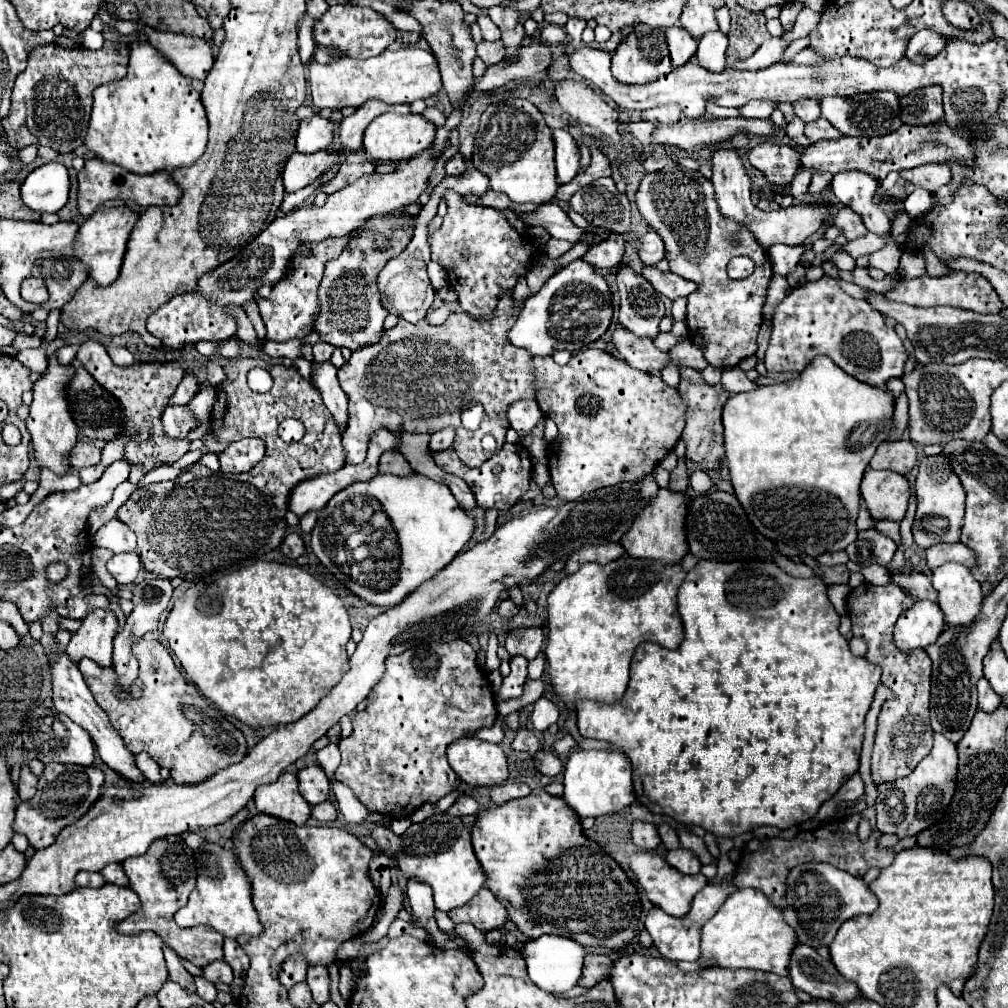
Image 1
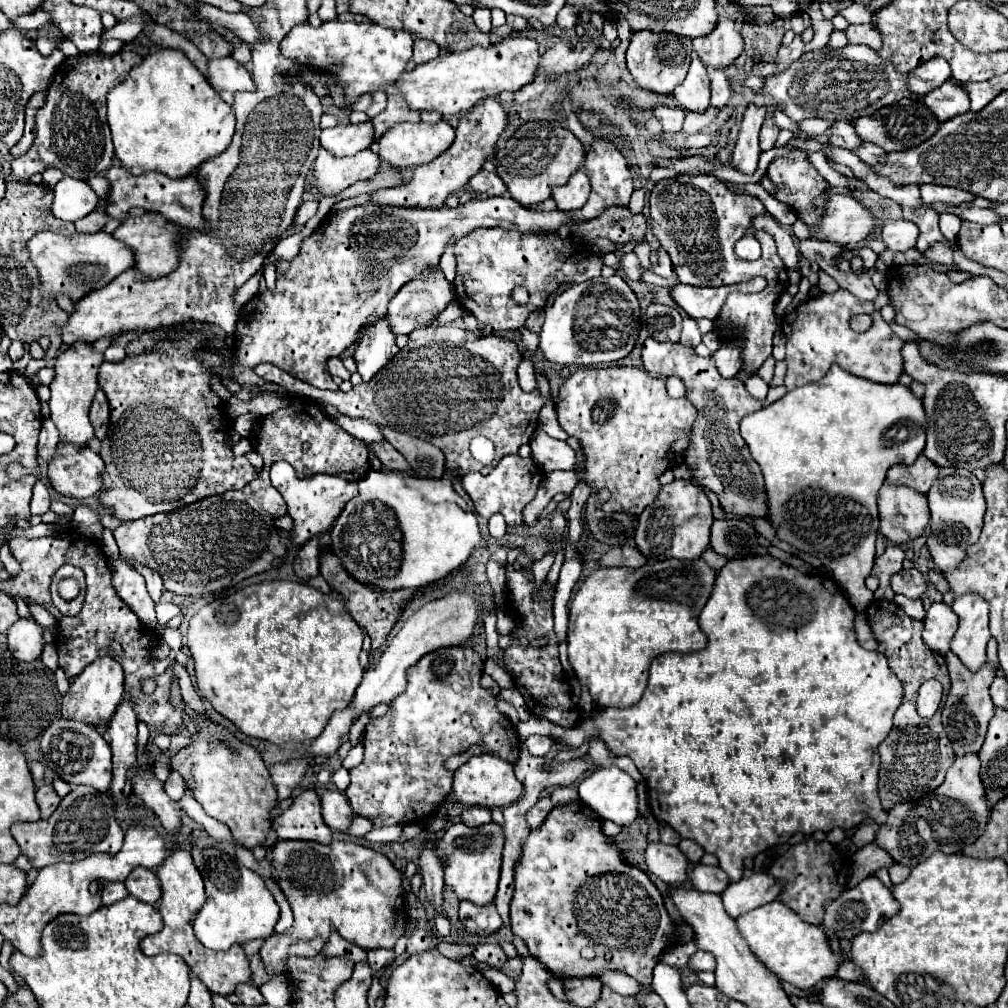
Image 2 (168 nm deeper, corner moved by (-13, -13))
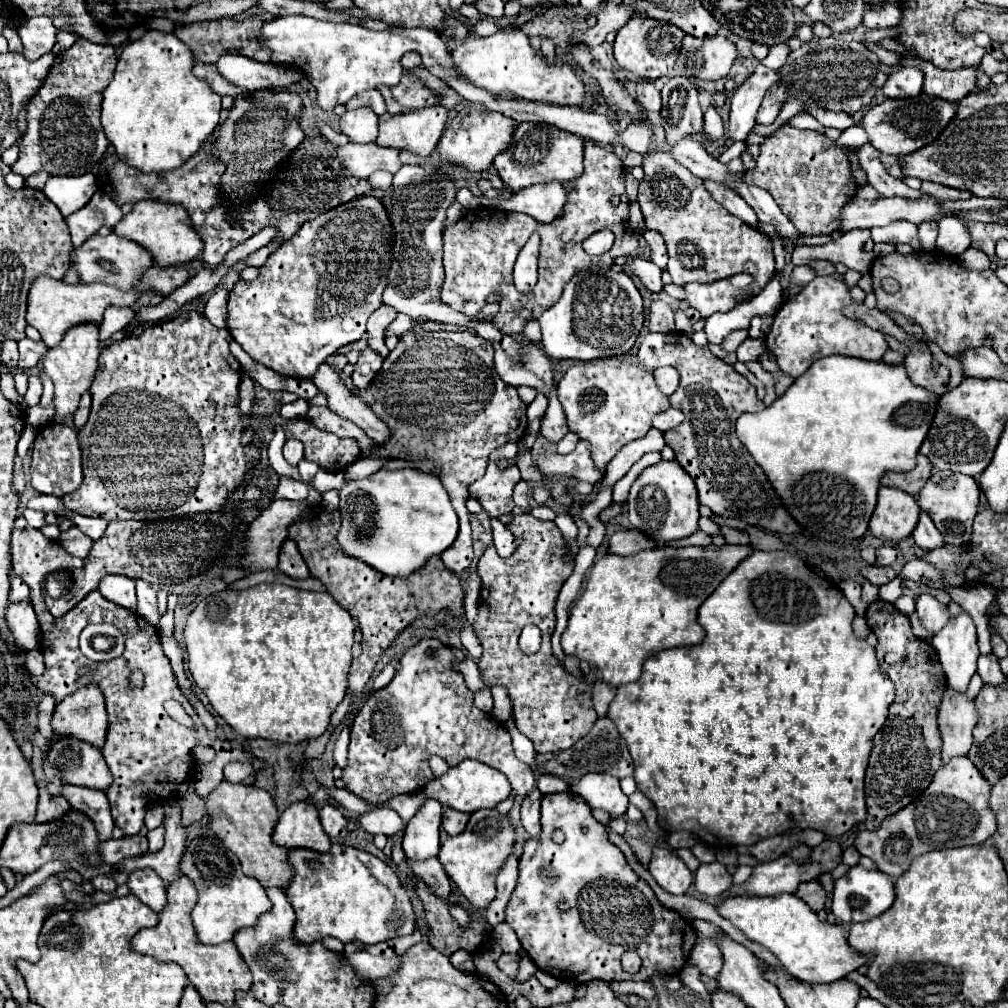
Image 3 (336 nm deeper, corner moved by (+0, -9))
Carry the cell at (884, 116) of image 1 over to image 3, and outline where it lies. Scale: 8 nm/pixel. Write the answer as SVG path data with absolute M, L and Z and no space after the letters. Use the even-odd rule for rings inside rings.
M917 95L913 99L885 99L879 105L871 105L861 119L861 127L865 129L869 143L881 153L891 155L907 155L917 151L919 147L931 143L945 125L953 119L957 105L941 99L933 99L927 95Z

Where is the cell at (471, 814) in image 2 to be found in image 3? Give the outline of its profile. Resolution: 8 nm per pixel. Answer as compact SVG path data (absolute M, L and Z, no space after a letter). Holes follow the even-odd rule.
M445 809L443 811L443 829L449 835L457 835L459 831L463 831L467 821L469 821L469 813L461 813L457 809Z

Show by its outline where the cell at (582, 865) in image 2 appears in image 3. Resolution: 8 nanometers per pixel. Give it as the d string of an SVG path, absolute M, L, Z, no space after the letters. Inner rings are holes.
M571 791L543 795L541 835L527 839L523 845L523 855L519 857L519 881L507 903L505 921L515 929L523 951L527 951L541 971L557 973L553 975L555 979L573 985L587 983L589 979L603 979L609 983L625 979L639 981L649 979L655 971L677 975L695 943L691 923L659 903L651 887L627 865L621 849L609 841L605 827L593 819L591 807ZM553 829L561 829L565 833L565 841L561 845L551 841ZM561 903L567 903L569 909L561 911ZM625 951L635 951L641 957L643 965L639 973L627 973L621 967L621 955Z

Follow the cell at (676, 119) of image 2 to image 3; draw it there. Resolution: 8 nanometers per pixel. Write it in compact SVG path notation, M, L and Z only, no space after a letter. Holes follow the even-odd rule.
M637 83L635 97L645 113L661 113L661 95L651 83Z

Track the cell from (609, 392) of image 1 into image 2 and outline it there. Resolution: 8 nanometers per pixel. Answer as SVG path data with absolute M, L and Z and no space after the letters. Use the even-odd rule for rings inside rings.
M584 367L578 369L562 387L558 395L556 405L560 427L576 437L582 443L586 465L584 465L584 477L592 491L608 489L612 497L602 505L602 511L606 513L628 513L628 515L640 515L642 509L646 509L654 495L660 491L658 477L666 469L674 469L676 465L684 463L684 451L688 447L688 437L692 431L692 423L696 419L694 405L684 399L674 399L668 395L666 385L662 379L652 377L644 369L638 367Z

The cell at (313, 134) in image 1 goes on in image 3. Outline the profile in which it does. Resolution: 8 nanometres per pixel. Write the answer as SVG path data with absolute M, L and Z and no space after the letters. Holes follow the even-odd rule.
M371 109L347 111L339 119L341 133L349 137L351 143L373 143L377 139L379 117Z

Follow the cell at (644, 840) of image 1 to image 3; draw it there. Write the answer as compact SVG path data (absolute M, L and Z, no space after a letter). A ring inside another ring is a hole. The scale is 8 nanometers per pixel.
M653 847L649 871L659 883L659 887L663 887L671 895L687 893L689 885L693 883L693 873L685 867L685 863L671 849Z

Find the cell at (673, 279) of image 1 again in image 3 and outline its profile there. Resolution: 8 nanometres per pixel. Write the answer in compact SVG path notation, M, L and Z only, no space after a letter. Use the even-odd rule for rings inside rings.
M739 273L727 279L713 281L713 283L687 283L685 289L685 299L693 309L701 313L701 317L709 317L717 311L729 311L737 305L737 291L747 287L753 281L751 275Z

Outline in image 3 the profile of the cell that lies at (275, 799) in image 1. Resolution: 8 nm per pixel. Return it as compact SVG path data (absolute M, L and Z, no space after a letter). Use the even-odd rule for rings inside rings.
M295 801L291 803L275 823L273 843L295 849L307 847L313 851L329 851L331 839L325 835L317 807L311 801Z

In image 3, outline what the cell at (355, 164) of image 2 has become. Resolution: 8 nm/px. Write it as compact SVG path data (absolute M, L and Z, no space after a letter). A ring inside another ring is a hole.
M347 143L333 151L333 159L339 159L341 167L357 179L367 179L377 169L387 169L391 173L397 173L401 167L397 155L399 155L397 149L379 147L375 143L367 145Z

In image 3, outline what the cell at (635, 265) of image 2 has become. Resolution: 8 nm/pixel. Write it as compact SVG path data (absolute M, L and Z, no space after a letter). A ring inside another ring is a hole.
M627 257L625 267L631 273L631 277L637 277L649 291L661 291L663 289L661 269L655 263L641 259L641 257Z

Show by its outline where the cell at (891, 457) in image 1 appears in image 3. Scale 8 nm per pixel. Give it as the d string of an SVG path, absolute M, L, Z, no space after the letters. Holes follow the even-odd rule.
M919 453L917 455L917 465L913 471L905 471L905 473L895 473L895 471L887 471L881 477L881 485L887 487L897 487L909 495L917 495L921 491L921 487L925 485L925 481L931 477L931 463Z

